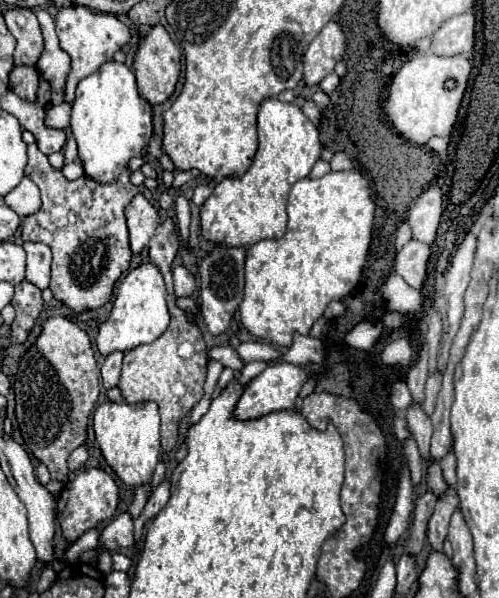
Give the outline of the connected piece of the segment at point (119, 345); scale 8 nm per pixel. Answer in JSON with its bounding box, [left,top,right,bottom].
[97,264,169,356]

